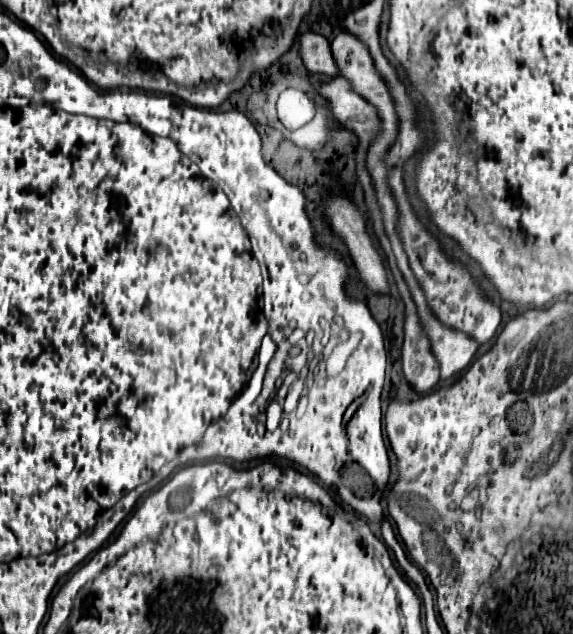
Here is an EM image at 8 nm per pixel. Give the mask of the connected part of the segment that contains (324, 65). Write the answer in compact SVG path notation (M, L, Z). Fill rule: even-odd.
M318 33L300 35L300 59L310 73L324 73L336 77L336 65L330 55L328 41Z

